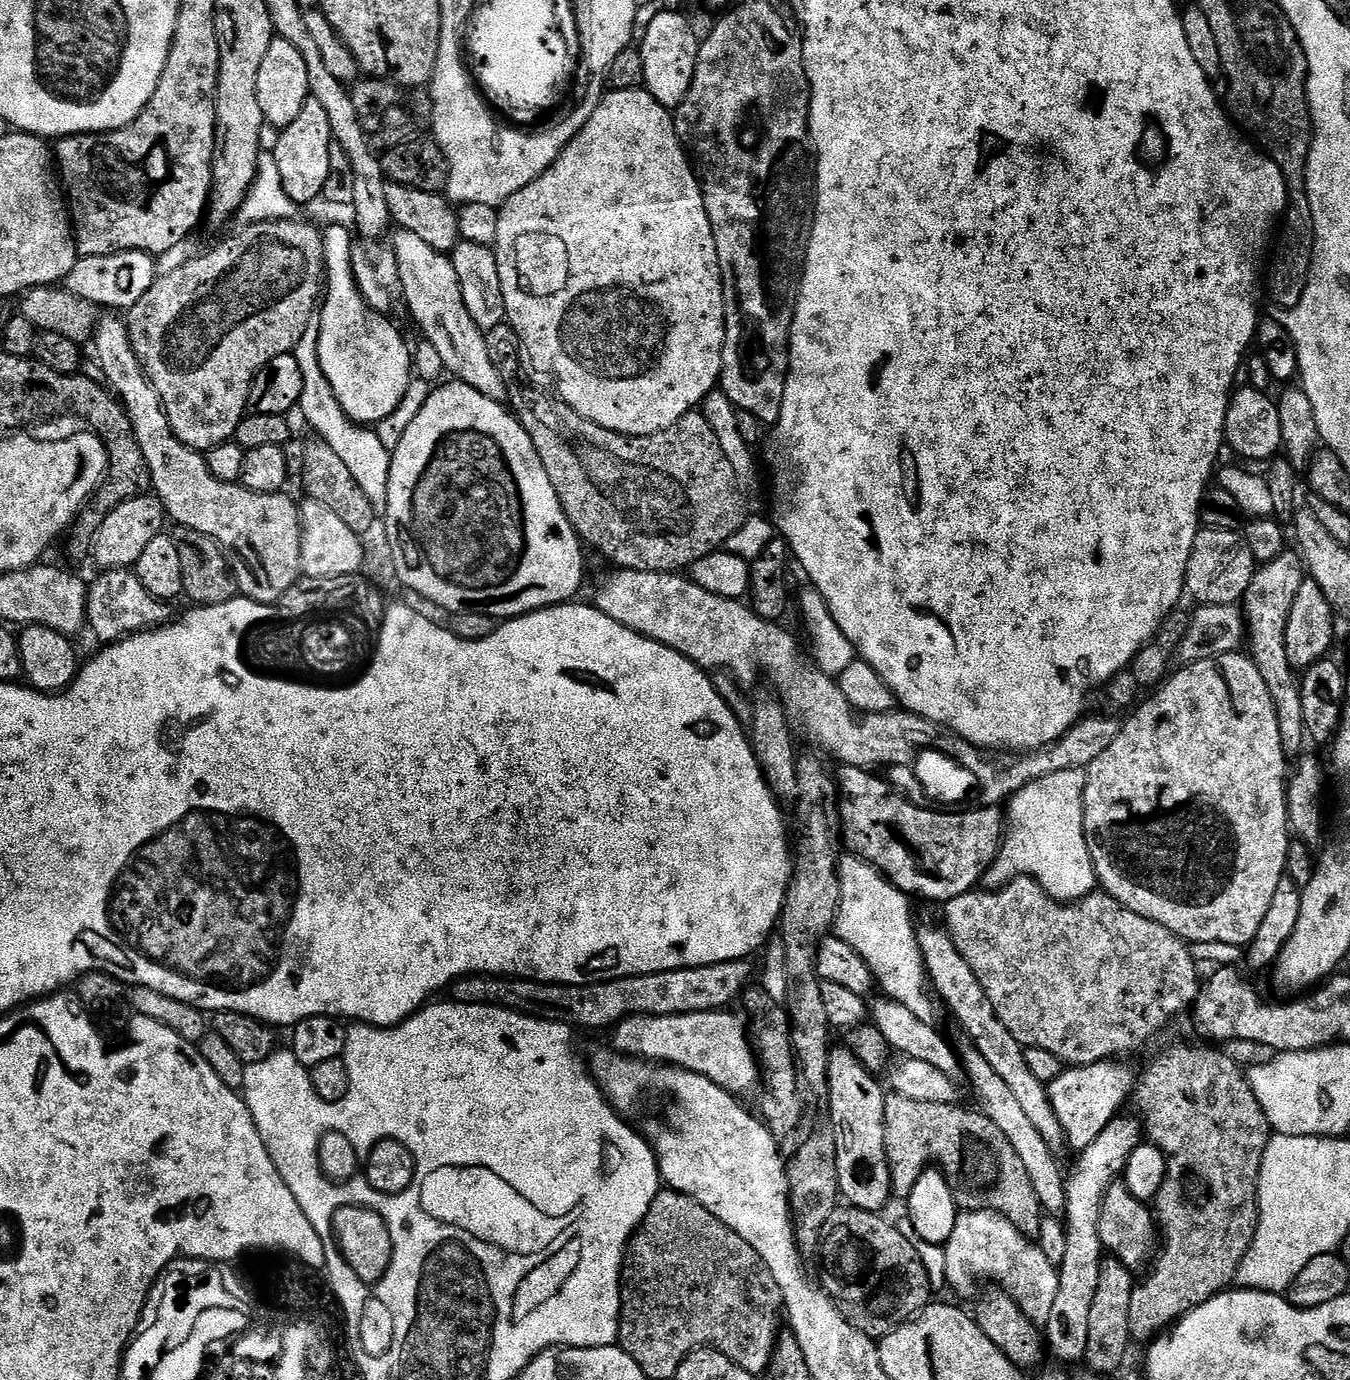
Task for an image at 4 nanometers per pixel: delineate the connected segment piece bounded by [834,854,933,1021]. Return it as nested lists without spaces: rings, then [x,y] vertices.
[[[851,854],[841,855],[840,858],[840,912],[836,916],[835,935],[846,942],[846,946],[854,946],[858,954],[862,954],[864,961],[870,966],[872,979],[878,985],[885,997],[906,1006],[916,1018],[931,1021],[932,1000],[930,995],[930,981],[924,971],[924,955],[916,941],[917,925],[912,924],[912,904],[907,892],[898,890],[873,864],[867,864],[861,856]]]

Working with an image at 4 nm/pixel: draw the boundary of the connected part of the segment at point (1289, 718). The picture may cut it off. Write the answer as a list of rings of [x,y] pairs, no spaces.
[[[1285,549],[1276,559],[1263,563],[1257,569],[1242,601],[1248,652],[1270,690],[1278,716],[1279,737],[1284,755],[1288,758],[1299,757],[1305,751],[1305,742],[1308,742],[1299,679],[1296,670],[1290,666],[1285,642],[1290,609],[1305,578],[1306,569],[1299,551]]]

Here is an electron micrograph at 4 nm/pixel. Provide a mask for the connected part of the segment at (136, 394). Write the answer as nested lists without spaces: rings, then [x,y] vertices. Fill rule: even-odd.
[[[116,314],[101,315],[96,323],[96,333],[90,341],[90,348],[96,351],[96,360],[100,363],[99,375],[103,383],[114,393],[117,400],[124,405],[126,414],[130,418],[130,426],[134,426],[134,438],[138,438],[138,446],[142,446],[142,454],[146,458],[146,466],[150,470],[152,479],[151,491],[157,500],[162,502],[167,519],[173,520],[173,525],[189,528],[195,532],[206,534],[215,540],[221,548],[237,552],[248,563],[250,571],[256,575],[256,580],[264,588],[252,588],[246,592],[247,599],[256,600],[260,604],[271,605],[302,575],[300,559],[302,558],[302,534],[300,528],[300,509],[297,501],[292,501],[288,494],[271,492],[258,494],[245,488],[243,484],[227,484],[218,482],[214,474],[210,474],[207,459],[195,448],[186,446],[172,433],[172,423],[169,422],[160,395],[148,381],[144,367],[138,362],[138,354],[134,354],[134,346],[130,342],[127,323],[120,320]]]

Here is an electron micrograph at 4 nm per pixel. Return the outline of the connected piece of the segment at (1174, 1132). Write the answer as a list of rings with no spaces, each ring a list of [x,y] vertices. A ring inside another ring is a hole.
[[[1176,1044],[1166,1049],[1164,1056],[1158,1057],[1145,1072],[1139,1073],[1134,1104],[1135,1100],[1136,1108],[1140,1111],[1136,1112],[1151,1143],[1160,1145],[1170,1161],[1168,1177],[1162,1182],[1162,1190],[1154,1201],[1154,1215],[1162,1233],[1162,1243],[1150,1267],[1143,1273],[1144,1281],[1141,1284],[1139,1281],[1133,1287],[1130,1298],[1132,1339],[1151,1342],[1190,1310],[1211,1296],[1233,1287],[1238,1266],[1254,1242],[1260,1221],[1260,1167],[1262,1154],[1268,1145],[1270,1127],[1254,1090],[1248,1084],[1245,1069],[1239,1068],[1226,1053],[1216,1048]],[[1183,1168],[1193,1168],[1204,1179],[1208,1187],[1208,1201],[1205,1204],[1191,1204],[1184,1197]]]

